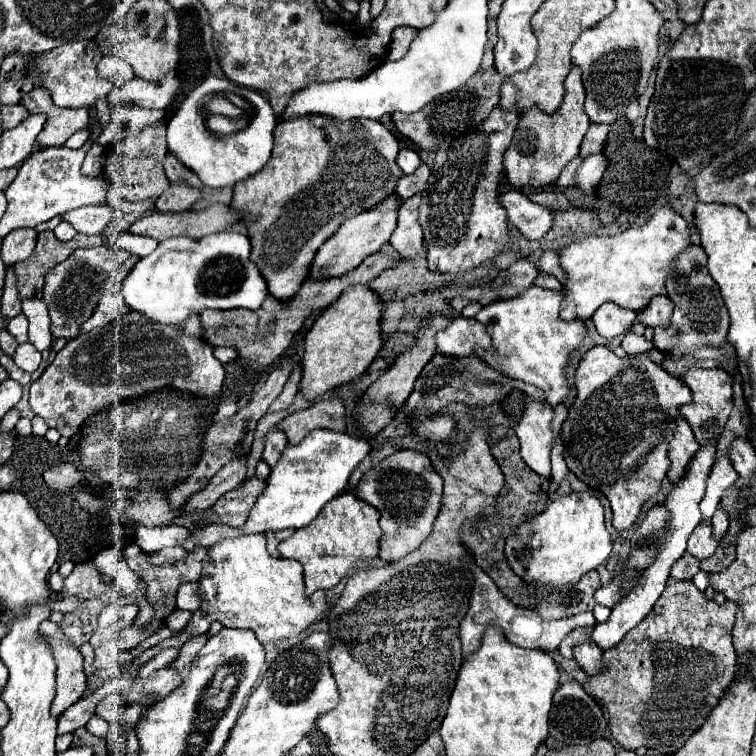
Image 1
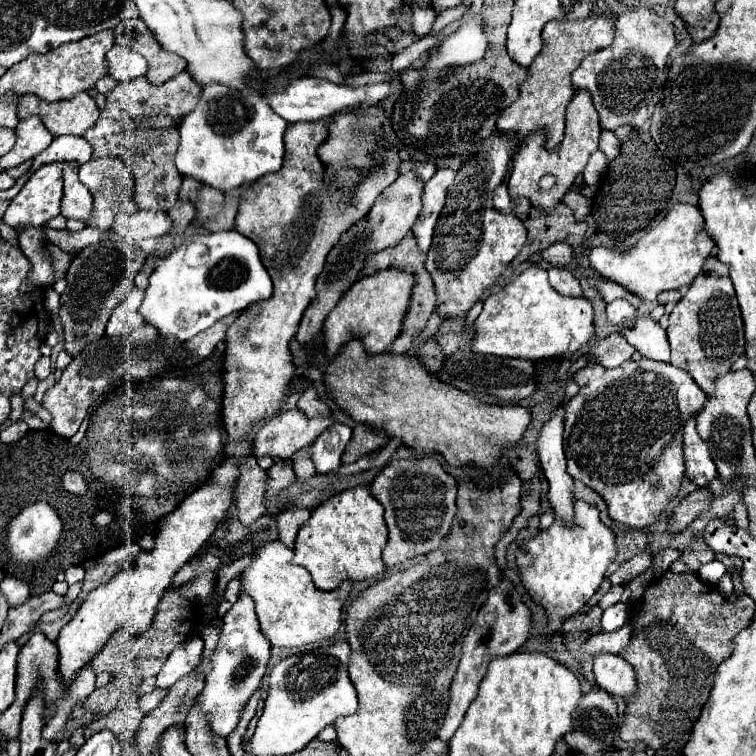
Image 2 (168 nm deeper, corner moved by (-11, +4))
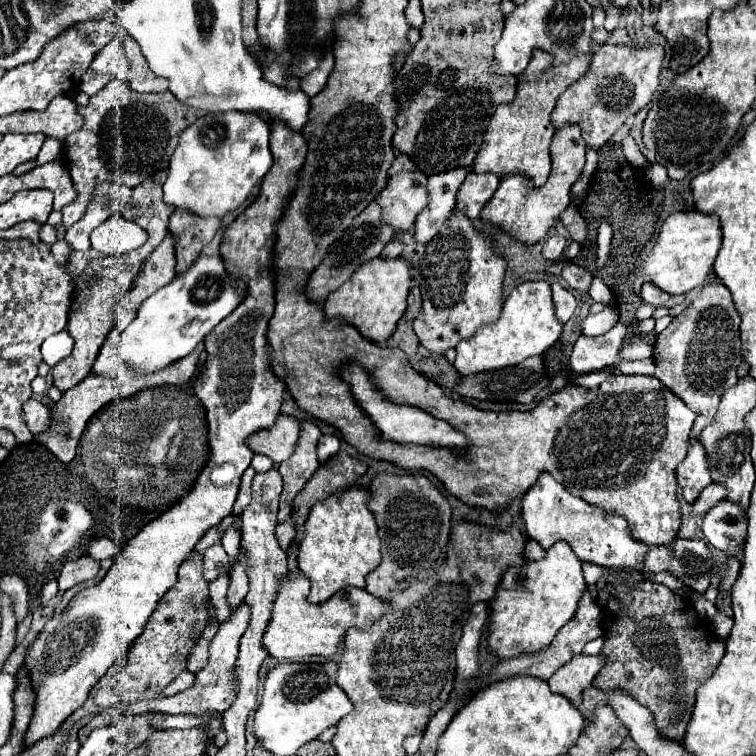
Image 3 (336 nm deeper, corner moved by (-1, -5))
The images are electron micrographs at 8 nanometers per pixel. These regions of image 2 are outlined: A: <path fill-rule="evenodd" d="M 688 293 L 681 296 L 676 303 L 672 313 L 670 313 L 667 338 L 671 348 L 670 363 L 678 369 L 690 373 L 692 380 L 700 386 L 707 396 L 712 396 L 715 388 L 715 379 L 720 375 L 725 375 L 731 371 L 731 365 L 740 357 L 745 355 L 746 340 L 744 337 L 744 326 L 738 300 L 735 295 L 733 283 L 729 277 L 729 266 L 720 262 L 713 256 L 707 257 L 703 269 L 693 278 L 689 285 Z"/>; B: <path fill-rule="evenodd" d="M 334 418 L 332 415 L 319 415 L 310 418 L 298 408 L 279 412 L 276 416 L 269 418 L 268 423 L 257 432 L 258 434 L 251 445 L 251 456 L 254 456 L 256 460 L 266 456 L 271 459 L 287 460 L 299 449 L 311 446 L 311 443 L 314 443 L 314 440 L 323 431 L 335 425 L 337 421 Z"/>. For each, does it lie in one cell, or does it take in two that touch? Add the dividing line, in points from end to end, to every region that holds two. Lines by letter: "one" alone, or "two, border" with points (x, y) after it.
A: one
B: one

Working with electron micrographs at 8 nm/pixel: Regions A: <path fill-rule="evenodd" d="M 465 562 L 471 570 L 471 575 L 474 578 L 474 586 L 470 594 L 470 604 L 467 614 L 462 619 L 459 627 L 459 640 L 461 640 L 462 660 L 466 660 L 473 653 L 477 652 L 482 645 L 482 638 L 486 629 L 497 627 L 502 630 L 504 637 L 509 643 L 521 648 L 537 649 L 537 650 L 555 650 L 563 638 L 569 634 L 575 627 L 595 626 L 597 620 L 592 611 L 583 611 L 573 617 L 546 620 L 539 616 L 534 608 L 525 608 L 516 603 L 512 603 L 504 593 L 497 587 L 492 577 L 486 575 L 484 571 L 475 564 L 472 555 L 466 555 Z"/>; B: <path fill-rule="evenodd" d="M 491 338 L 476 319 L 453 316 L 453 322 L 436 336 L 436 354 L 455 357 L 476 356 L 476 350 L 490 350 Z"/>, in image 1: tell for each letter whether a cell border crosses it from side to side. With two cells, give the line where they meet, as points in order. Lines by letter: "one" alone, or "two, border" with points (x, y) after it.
A: one
B: one

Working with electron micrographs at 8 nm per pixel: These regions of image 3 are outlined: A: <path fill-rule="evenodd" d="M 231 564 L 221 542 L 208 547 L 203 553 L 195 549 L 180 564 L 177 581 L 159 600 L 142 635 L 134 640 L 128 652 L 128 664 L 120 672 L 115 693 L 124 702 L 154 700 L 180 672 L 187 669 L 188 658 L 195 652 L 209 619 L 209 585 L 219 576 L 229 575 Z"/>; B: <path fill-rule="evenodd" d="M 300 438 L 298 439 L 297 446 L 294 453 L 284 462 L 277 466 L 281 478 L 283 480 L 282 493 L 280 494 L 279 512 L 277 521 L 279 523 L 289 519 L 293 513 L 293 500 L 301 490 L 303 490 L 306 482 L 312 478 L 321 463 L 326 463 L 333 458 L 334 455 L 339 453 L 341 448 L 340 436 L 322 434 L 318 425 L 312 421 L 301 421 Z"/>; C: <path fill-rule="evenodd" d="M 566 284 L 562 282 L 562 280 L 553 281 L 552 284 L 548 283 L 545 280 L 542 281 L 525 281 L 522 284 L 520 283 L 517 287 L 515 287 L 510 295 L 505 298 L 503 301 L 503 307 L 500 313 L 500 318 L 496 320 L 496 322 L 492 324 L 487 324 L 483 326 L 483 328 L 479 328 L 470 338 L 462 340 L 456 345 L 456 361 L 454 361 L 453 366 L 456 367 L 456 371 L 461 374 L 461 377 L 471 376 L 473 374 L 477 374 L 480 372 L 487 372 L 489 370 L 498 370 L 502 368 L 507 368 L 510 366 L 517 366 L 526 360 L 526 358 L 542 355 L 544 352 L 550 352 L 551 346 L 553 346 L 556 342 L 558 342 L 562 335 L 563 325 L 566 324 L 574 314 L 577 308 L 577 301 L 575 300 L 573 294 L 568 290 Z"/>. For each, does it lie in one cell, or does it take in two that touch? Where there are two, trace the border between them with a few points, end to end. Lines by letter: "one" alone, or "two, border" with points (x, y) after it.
A: two, border (203, 553), (203, 575), (210, 582)
B: two, border (323, 435), (316, 442), (316, 457), (321, 462)
C: two, border (551, 284), (551, 300), (555, 318), (562, 325)

